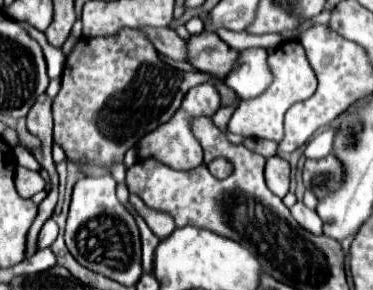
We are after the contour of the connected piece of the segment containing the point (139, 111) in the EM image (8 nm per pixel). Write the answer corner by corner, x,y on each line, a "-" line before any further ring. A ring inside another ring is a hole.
121,28
117,34
111,36
83,36
75,48
65,58
65,70
61,76
61,90
57,98
53,100
53,140
59,142
67,154
69,160
79,160
81,156
91,162
91,166
83,166
81,170
87,176
101,176
107,174
105,166
111,162
121,162
125,152
135,146
143,136
171,120
171,116
179,110
183,96
189,88
212,82
221,92
221,106
226,107
235,102
235,92
227,90
223,82
213,80
209,74
193,70
193,72
181,72
171,66
167,66
151,42
145,38
141,30
133,28

